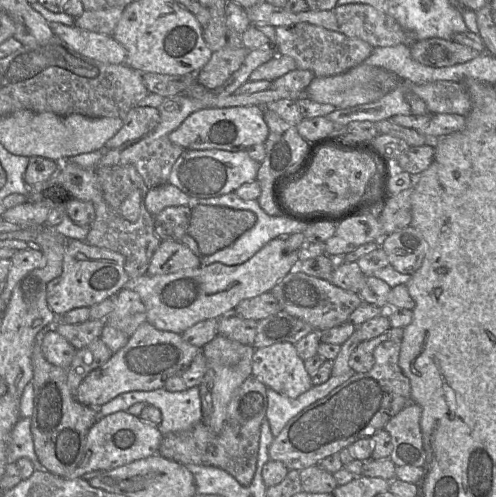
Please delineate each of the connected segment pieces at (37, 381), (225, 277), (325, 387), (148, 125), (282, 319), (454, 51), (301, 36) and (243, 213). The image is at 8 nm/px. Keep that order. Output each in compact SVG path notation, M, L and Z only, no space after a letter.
M46 330L38 333L32 350L34 410L30 418L35 453L46 471L67 477L86 454L90 428L100 417L97 408L80 403L68 381L68 369L51 364L45 358L42 345Z
M274 238L242 264L213 263L171 274L146 273L130 278L127 287L140 295L151 325L158 330L182 334L198 322L231 315L243 300L270 292L299 262L298 251L290 250L284 238Z
M349 371L340 376L331 376L325 383L314 385L297 398L289 398L278 392L267 388L268 406L266 419L269 422L270 430L276 437L286 424L302 410L327 396L333 389L348 380L355 371Z
M136 106L122 121L122 127L106 142L104 150L124 148L147 136L159 124L160 113L154 107Z
M283 311L257 321L257 333L253 343L255 349L276 343L297 343L316 331L309 323Z
M432 37L409 47L412 58L429 67L446 67L477 57L480 52L452 40Z
M300 22L285 26L275 27L276 32L276 50L278 54L286 55L296 61L297 67L303 70L309 70L316 77L335 76L347 72L348 70L363 64L372 53L374 47L369 43L345 36L344 34L328 30L321 26L313 25L307 22Z
M198 204L191 207L187 234L196 240L202 255L211 255L231 245L255 222L256 215L249 210Z

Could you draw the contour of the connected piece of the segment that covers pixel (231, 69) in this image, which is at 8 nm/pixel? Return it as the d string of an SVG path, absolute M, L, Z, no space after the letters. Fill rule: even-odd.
M223 48L212 53L208 63L198 71L197 83L209 90L221 86L240 68L248 50Z

